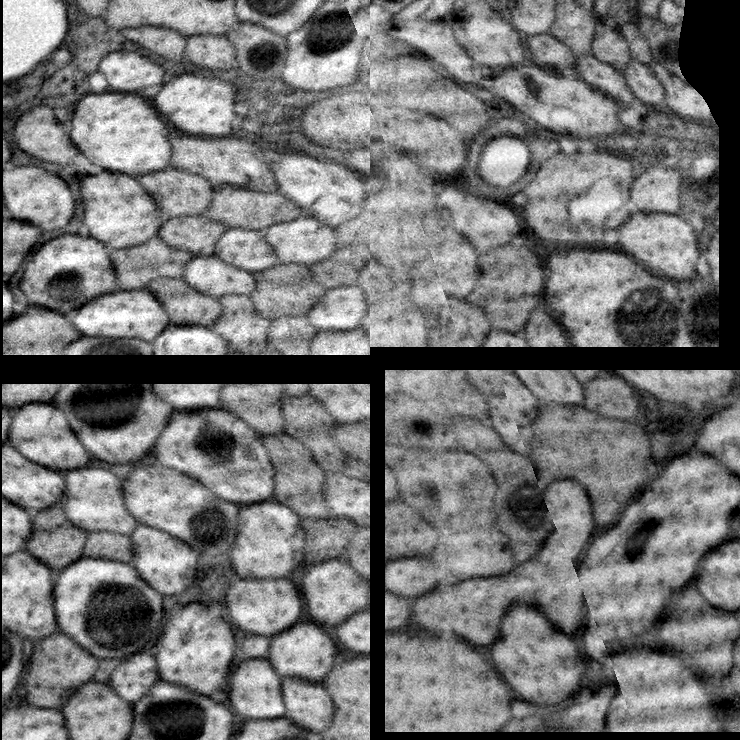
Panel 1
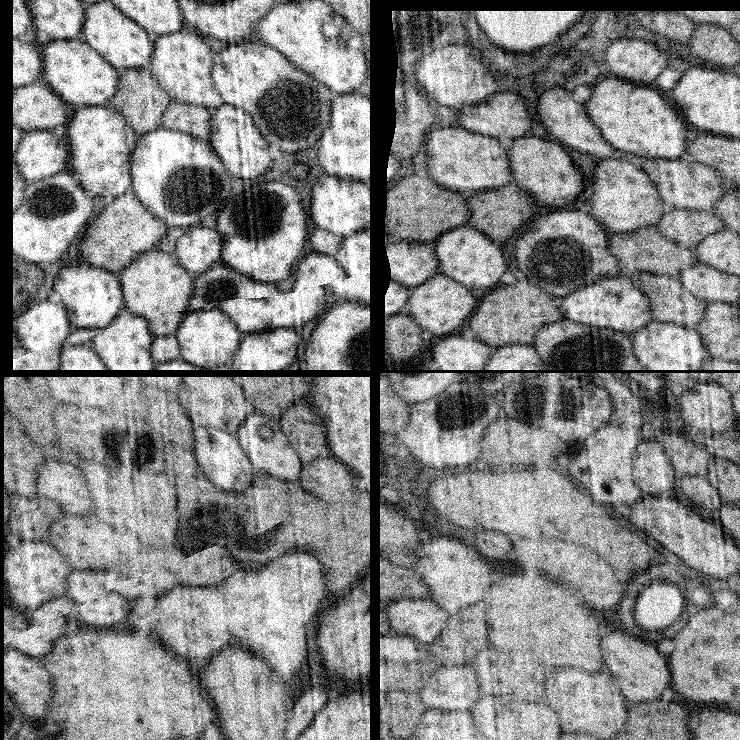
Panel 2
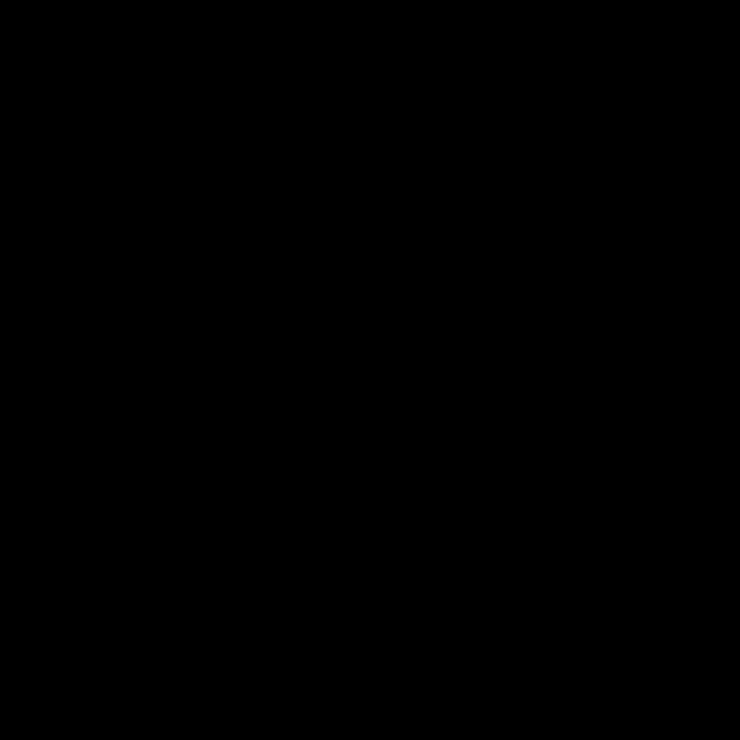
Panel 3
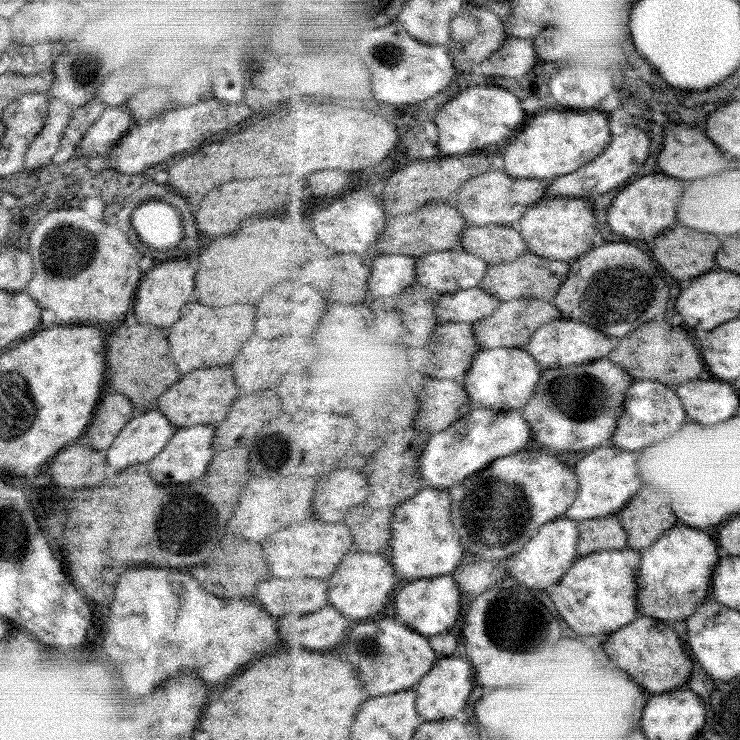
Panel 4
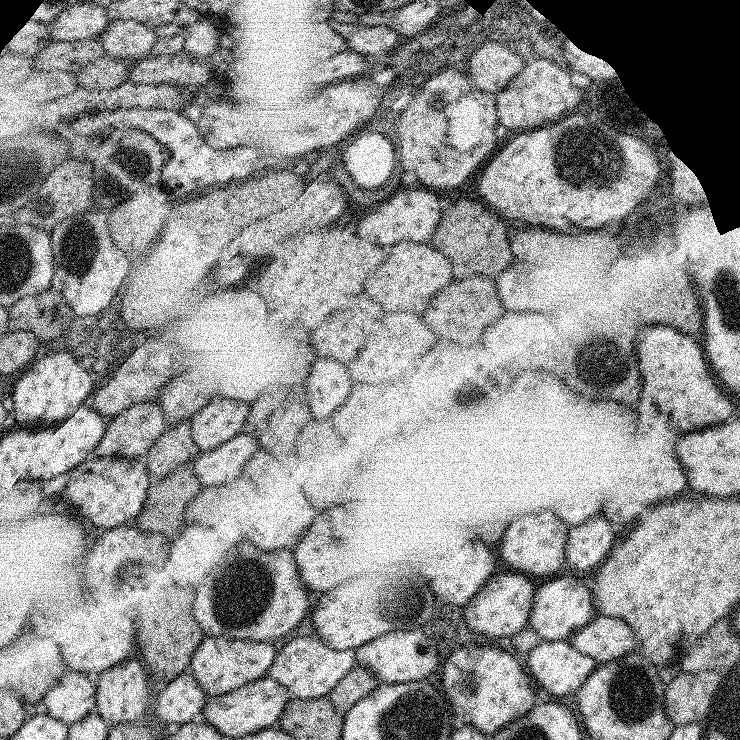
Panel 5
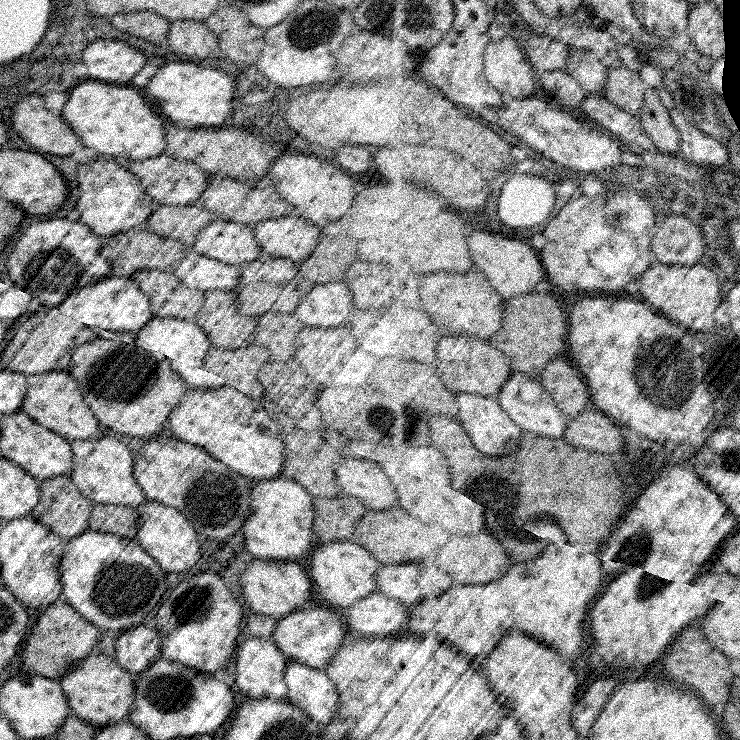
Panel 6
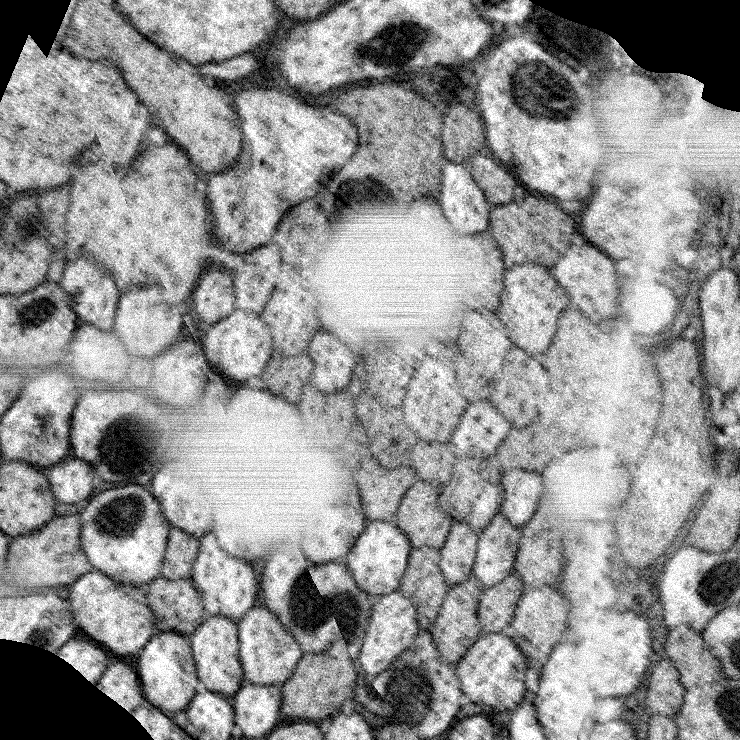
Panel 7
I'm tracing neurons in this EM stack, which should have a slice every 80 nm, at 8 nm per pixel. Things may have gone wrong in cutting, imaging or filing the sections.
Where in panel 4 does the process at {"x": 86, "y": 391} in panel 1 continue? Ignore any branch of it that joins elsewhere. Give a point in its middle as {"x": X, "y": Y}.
{"x": 578, "y": 407}

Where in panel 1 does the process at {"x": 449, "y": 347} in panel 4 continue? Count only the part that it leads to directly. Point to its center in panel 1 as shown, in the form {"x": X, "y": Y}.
{"x": 245, "y": 331}

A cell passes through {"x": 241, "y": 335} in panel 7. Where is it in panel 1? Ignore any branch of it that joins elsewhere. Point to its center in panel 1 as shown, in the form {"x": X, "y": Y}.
{"x": 332, "y": 592}

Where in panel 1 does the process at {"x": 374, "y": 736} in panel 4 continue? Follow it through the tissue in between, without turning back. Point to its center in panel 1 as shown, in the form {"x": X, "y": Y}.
{"x": 306, "y": 704}

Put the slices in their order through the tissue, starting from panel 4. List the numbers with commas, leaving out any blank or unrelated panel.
4, 7, 2, 6, 5, 1

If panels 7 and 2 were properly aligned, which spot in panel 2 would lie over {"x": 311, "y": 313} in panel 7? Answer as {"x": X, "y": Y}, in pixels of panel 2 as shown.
{"x": 102, "y": 527}

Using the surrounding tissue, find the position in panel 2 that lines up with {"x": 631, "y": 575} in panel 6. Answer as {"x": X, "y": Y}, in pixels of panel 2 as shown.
{"x": 350, "y": 593}

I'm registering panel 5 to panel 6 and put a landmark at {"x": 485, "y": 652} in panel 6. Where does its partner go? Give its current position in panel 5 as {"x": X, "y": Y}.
{"x": 688, "y": 477}

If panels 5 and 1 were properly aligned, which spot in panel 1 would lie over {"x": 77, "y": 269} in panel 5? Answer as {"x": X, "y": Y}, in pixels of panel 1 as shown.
{"x": 313, "y": 45}

